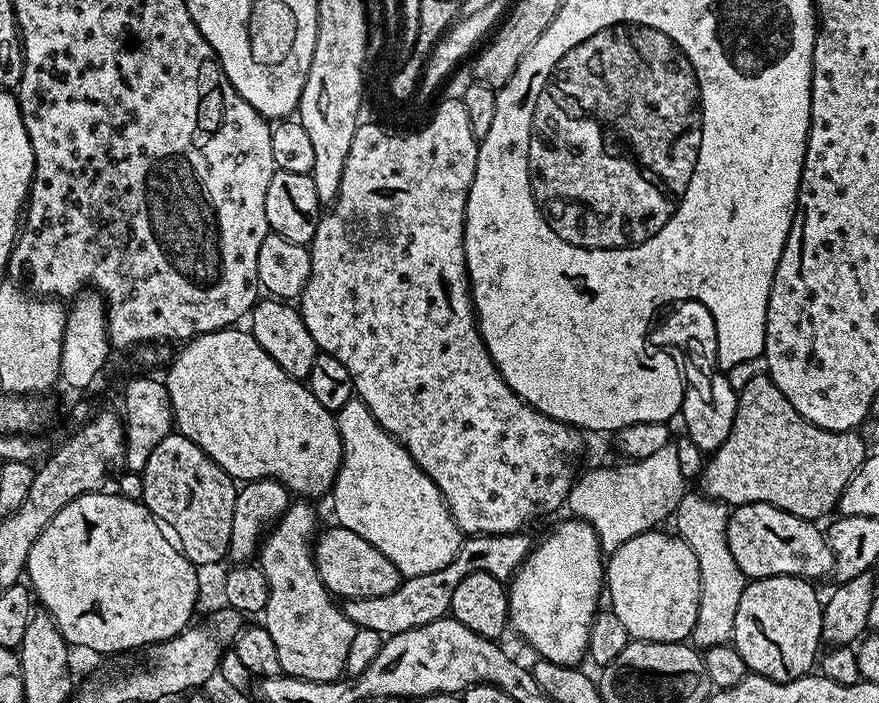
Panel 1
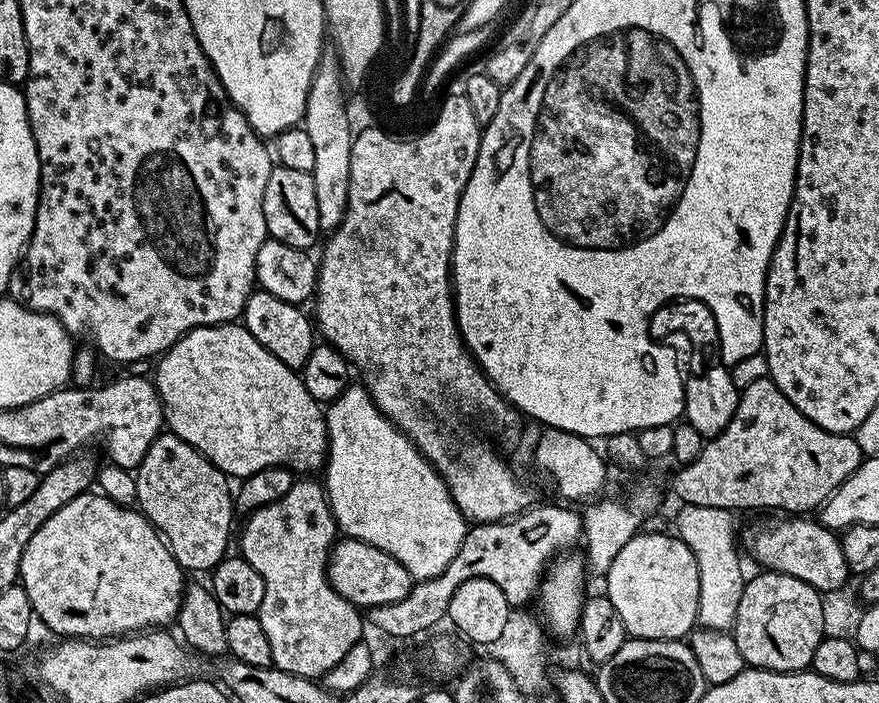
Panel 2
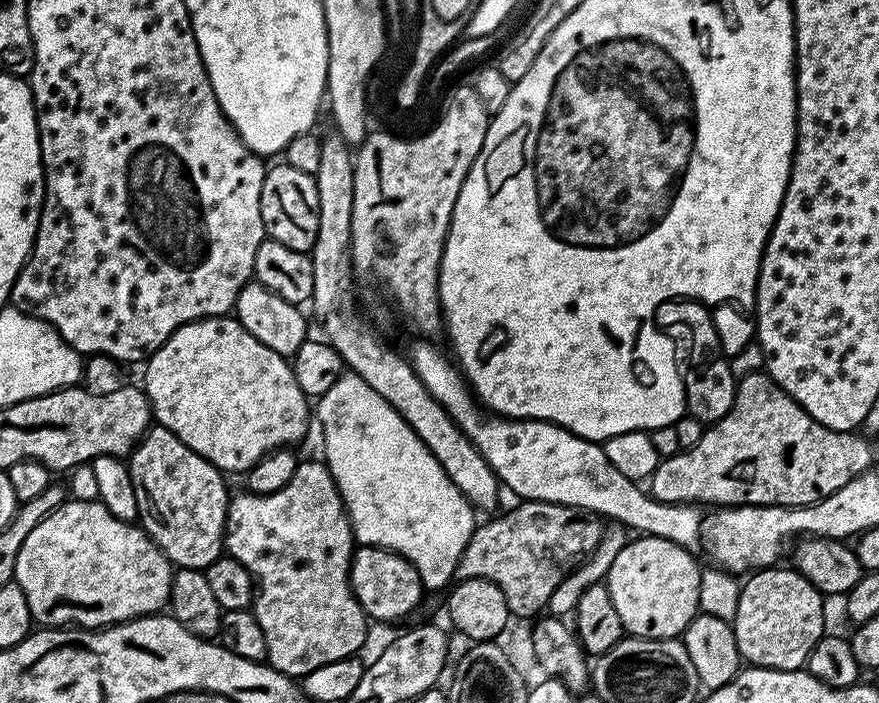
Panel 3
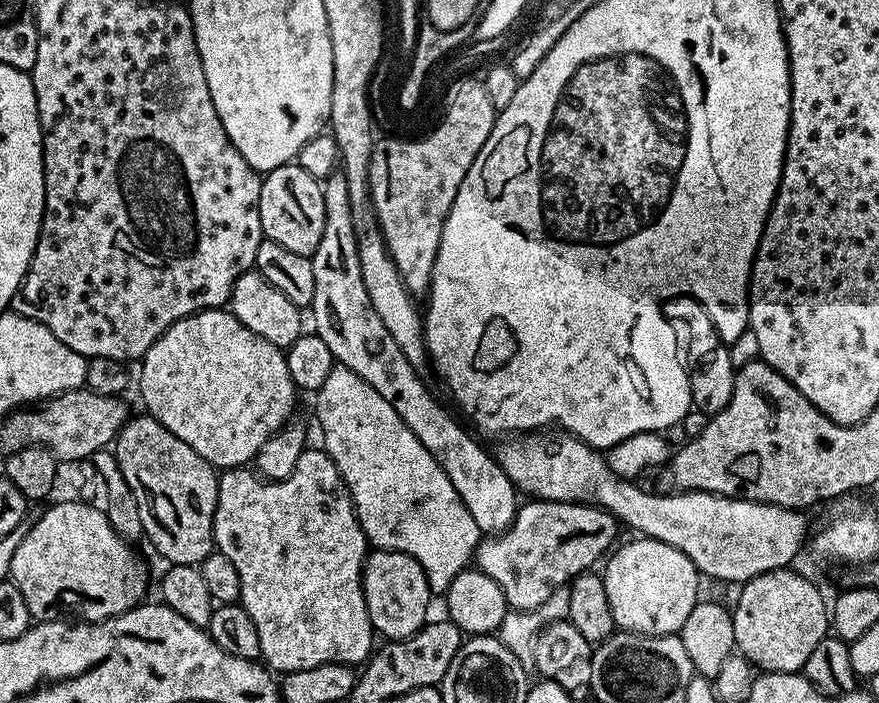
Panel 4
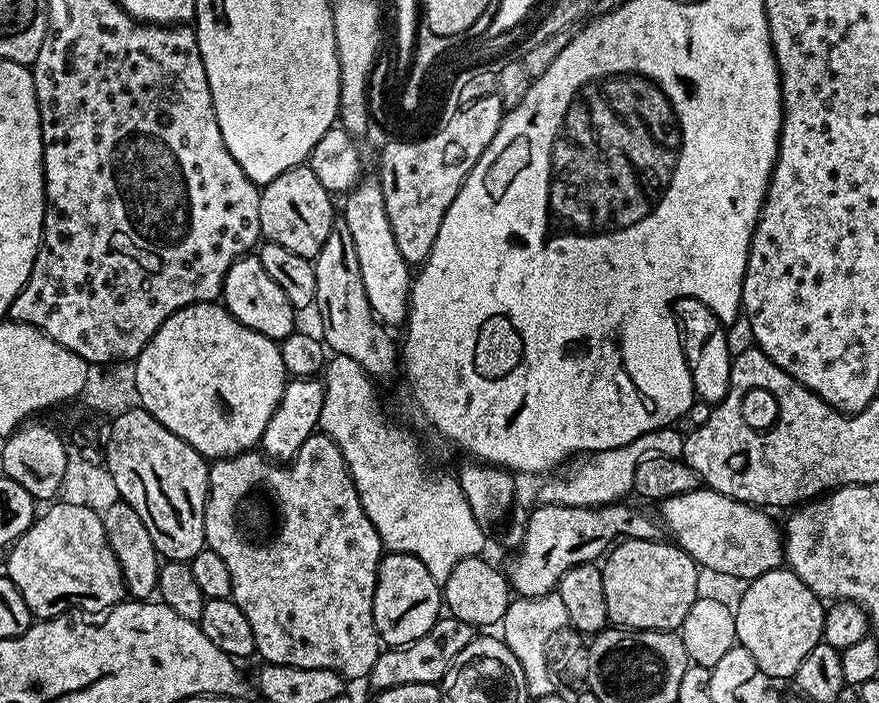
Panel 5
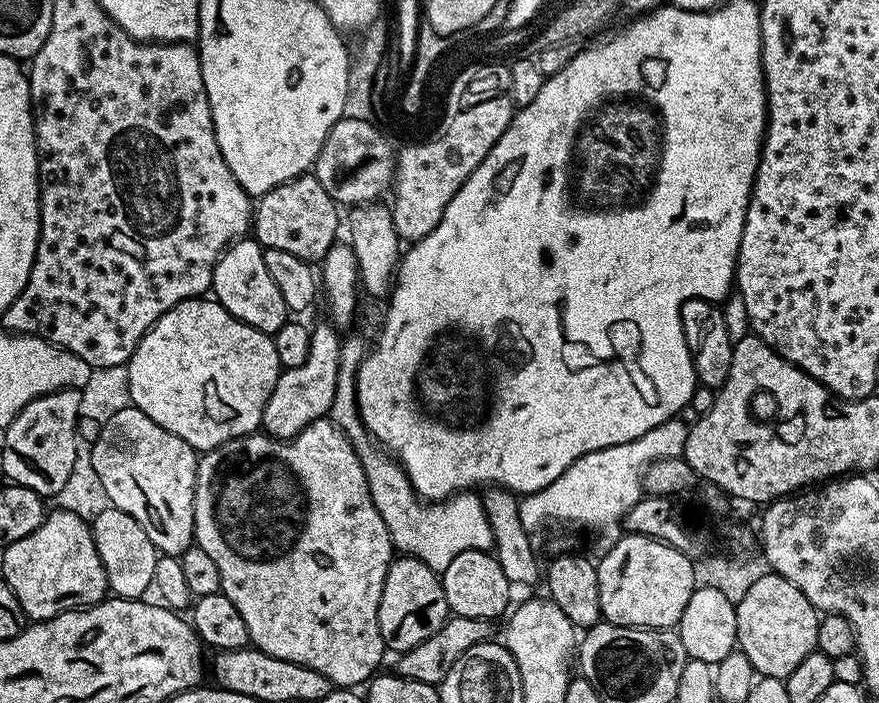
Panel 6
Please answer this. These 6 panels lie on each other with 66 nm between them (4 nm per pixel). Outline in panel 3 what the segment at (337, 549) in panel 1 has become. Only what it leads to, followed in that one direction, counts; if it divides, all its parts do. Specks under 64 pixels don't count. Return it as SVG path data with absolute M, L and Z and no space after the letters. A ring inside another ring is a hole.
M357 547L352 554L350 573L352 592L358 598L365 616L369 621L400 620L407 612L412 612L426 595L426 589L418 578L418 570L406 558L397 552L388 552L385 548Z

